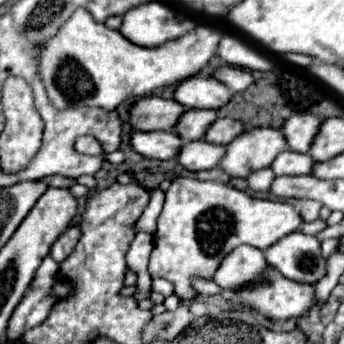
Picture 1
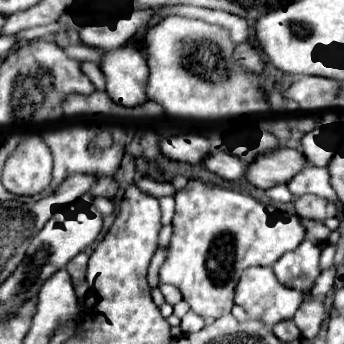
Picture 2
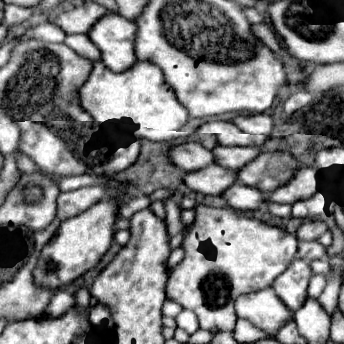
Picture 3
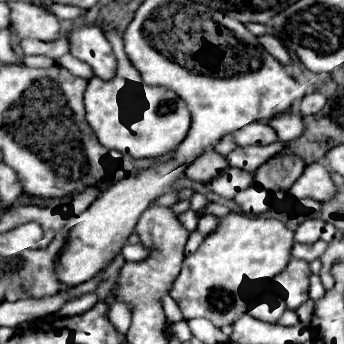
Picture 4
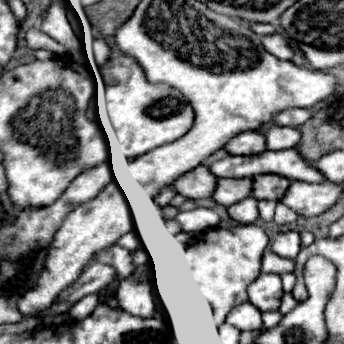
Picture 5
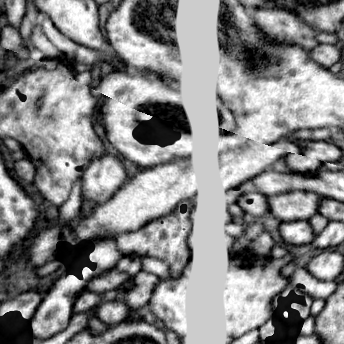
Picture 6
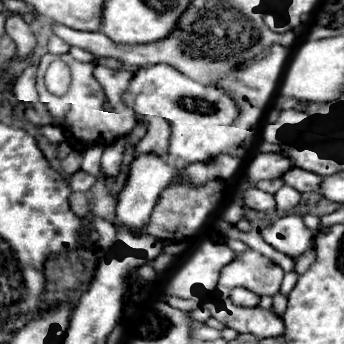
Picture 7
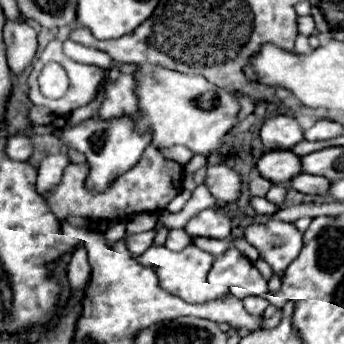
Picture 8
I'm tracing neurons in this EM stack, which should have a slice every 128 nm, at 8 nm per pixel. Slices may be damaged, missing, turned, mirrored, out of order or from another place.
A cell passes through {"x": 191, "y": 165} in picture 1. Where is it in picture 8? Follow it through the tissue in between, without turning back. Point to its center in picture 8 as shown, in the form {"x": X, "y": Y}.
{"x": 264, "y": 207}

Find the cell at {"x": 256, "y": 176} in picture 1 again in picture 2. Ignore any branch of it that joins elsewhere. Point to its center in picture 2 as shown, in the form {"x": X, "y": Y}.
{"x": 282, "y": 195}

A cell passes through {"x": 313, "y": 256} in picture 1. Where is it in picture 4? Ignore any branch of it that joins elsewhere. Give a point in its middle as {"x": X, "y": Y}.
{"x": 292, "y": 284}

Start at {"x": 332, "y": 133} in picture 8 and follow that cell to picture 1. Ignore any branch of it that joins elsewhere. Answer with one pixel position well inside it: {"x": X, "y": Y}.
{"x": 239, "y": 80}

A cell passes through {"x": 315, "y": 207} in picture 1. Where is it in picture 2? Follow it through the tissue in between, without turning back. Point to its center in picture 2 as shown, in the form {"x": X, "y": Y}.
{"x": 315, "y": 230}

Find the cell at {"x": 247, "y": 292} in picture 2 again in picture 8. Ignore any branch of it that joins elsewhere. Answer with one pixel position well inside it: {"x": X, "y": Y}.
{"x": 255, "y": 305}

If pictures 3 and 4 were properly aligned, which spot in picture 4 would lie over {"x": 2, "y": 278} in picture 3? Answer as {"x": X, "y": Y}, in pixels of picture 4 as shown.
{"x": 7, "y": 290}

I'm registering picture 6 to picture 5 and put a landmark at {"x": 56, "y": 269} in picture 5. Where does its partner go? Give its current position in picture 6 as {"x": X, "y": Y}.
{"x": 56, "y": 271}

